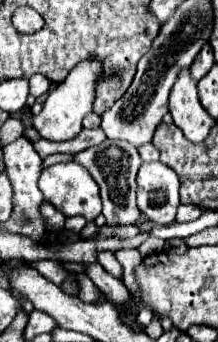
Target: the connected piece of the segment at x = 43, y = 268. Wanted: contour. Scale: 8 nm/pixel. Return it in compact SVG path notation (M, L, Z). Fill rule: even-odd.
M38 260L38 262L32 262L30 266L36 268L46 280L50 280L50 282L54 282L54 284L62 284L62 280L64 280L66 274L68 274L68 272L62 268L62 264L56 262L56 260Z

